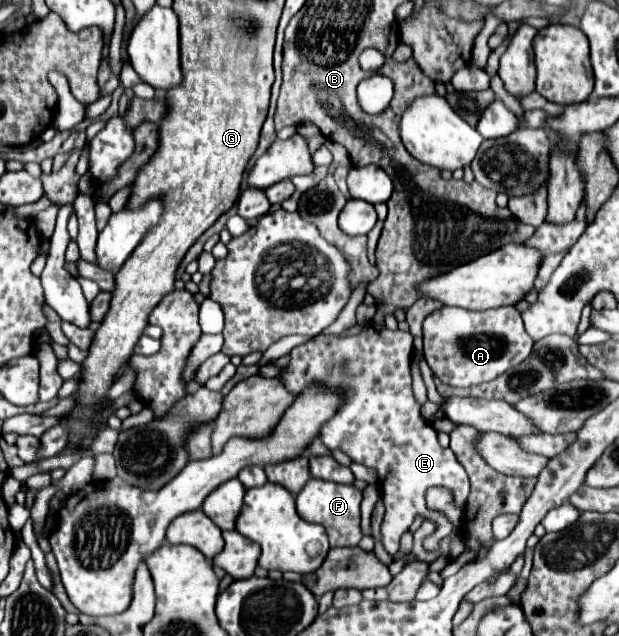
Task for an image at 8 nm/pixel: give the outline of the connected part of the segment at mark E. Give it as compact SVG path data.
M370 324L364 326L360 334L344 338L338 334L318 334L310 342L292 348L290 364L276 378L284 382L286 390L294 396L300 396L314 382L336 386L340 390L344 402L336 414L322 424L318 436L330 450L338 448L348 454L352 462L378 472L385 506L382 544L386 552L396 554L400 548L400 536L408 532L416 516L422 516L436 524L436 532L442 538L450 538L450 560L454 560L466 548L462 532L442 512L428 508L426 490L432 486L448 488L454 506L464 510L470 494L470 480L454 452L438 444L434 428L420 416L420 404L412 394L410 358L410 332Z

